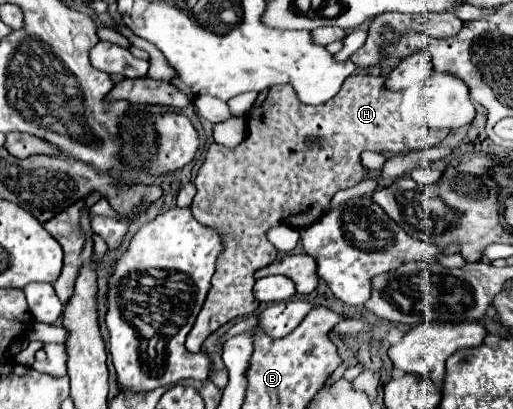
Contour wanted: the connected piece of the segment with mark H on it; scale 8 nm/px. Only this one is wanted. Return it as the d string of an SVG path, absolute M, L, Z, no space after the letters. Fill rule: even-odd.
M351 74L339 94L329 102L317 106L305 106L299 102L297 92L289 84L273 86L265 104L249 118L249 134L237 148L223 148L221 144L211 144L207 158L195 178L197 196L191 204L193 216L209 228L215 228L223 236L223 252L217 258L217 272L213 276L213 286L207 294L203 310L197 316L193 330L187 336L185 348L189 352L199 352L201 344L211 336L217 328L231 322L233 318L253 314L259 308L259 300L253 296L255 272L263 266L269 266L277 258L277 248L269 242L265 232L271 226L287 224L293 228L305 228L319 220L333 198L335 192L351 188L359 184L367 170L361 166L359 156L365 150L373 152L391 152L391 154L407 154L413 150L427 150L443 142L451 130L433 130L427 128L427 134L407 132L409 126L399 122L397 108L401 102L401 92L385 90L385 76L369 76L369 74ZM319 136L319 146L309 146L307 138Z

